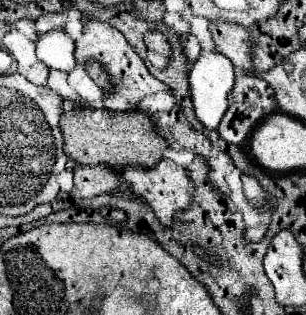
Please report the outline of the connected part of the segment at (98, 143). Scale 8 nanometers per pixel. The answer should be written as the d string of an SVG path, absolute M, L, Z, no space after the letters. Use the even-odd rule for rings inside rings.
M68 108L60 116L60 130L64 136L64 154L70 160L74 160L78 166L108 164L116 174L120 174L124 166L150 168L164 160L164 150L168 148L168 142L158 138L152 118L136 110L102 110L102 114L96 114L92 108Z

